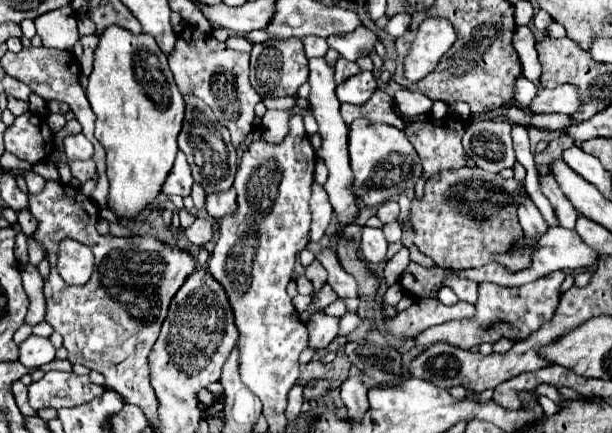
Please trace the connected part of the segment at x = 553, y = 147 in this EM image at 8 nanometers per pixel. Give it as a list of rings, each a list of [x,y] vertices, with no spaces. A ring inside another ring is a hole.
[[[560,135],[560,137],[552,139],[542,153],[536,153],[536,155],[534,155],[534,161],[536,161],[538,165],[548,165],[548,163],[554,161],[556,157],[560,157],[564,149],[568,149],[568,147],[572,147],[572,145],[574,145],[574,139],[570,139],[568,135]]]

